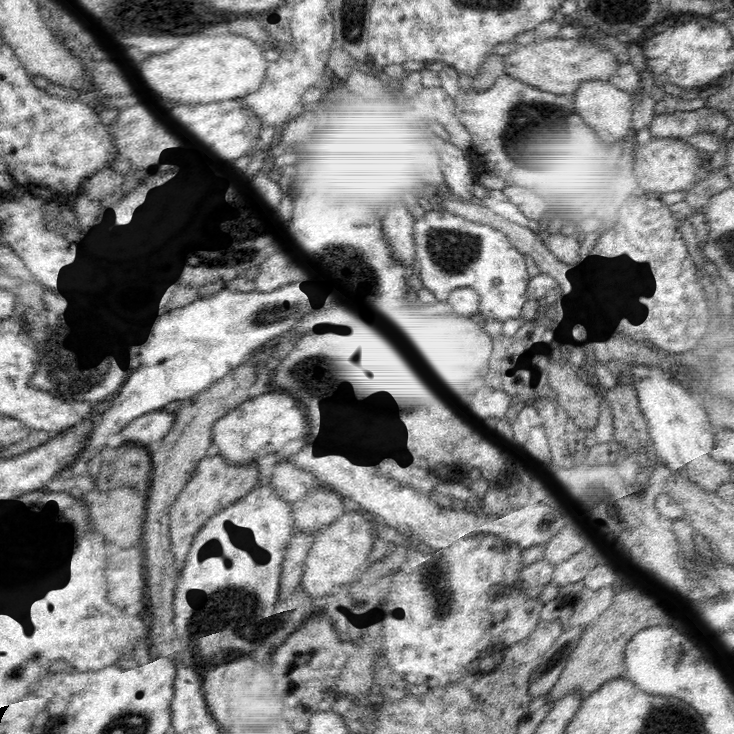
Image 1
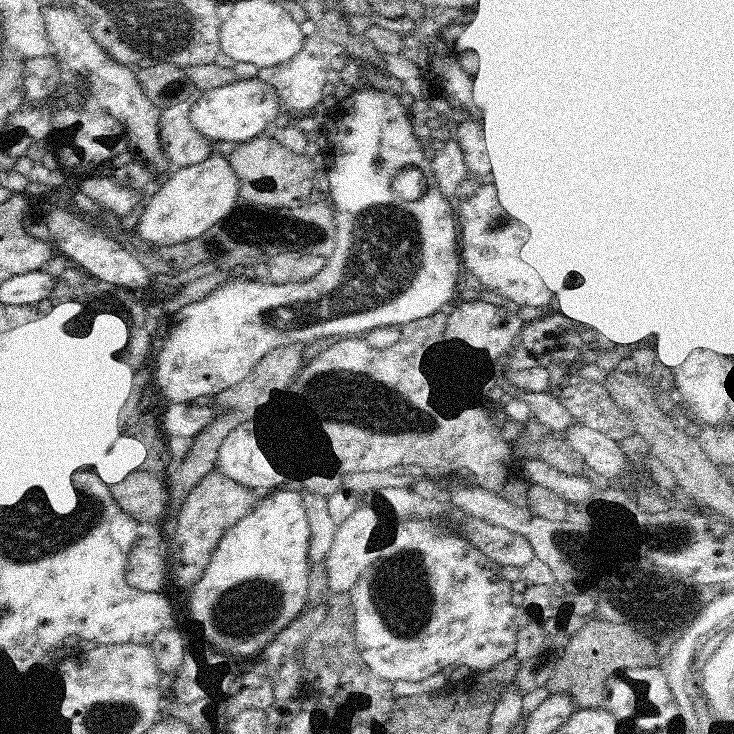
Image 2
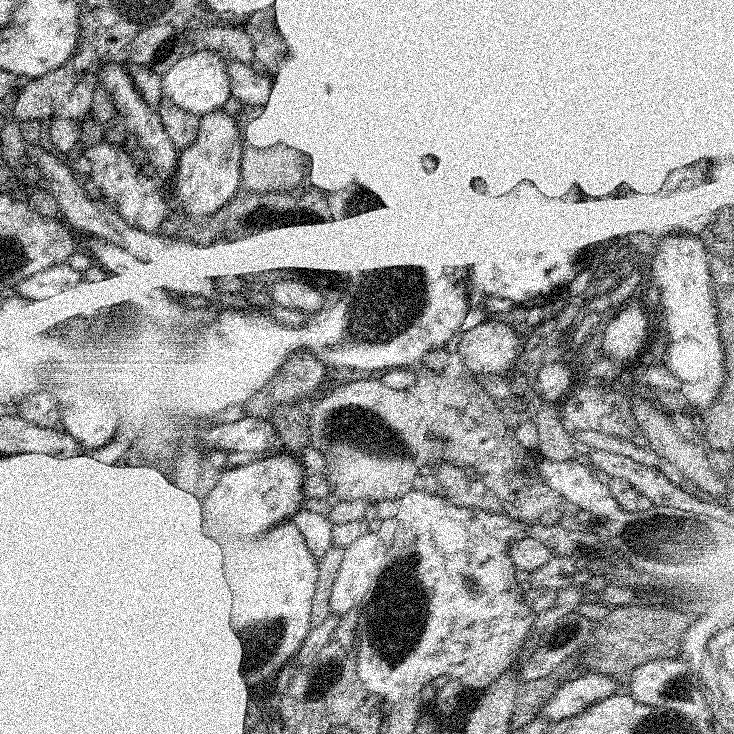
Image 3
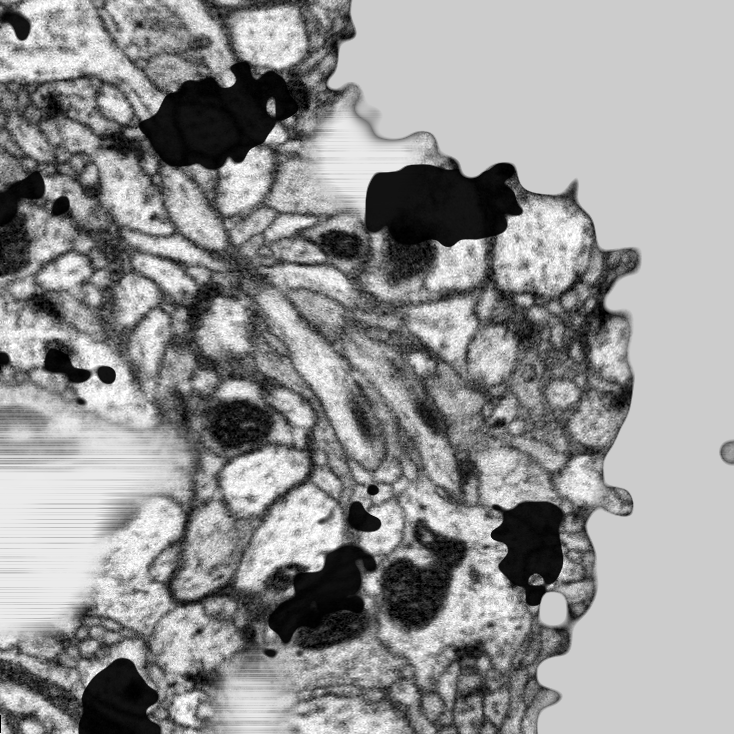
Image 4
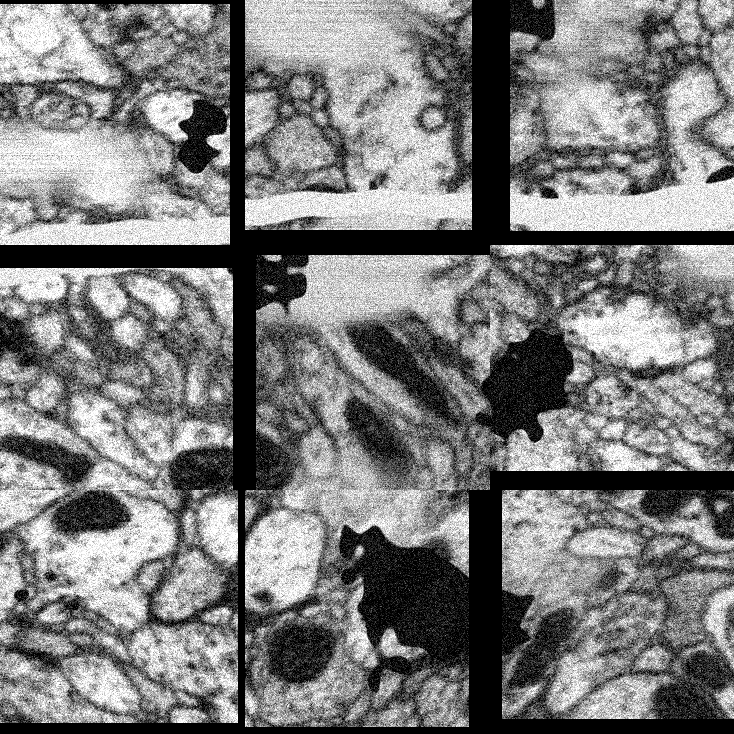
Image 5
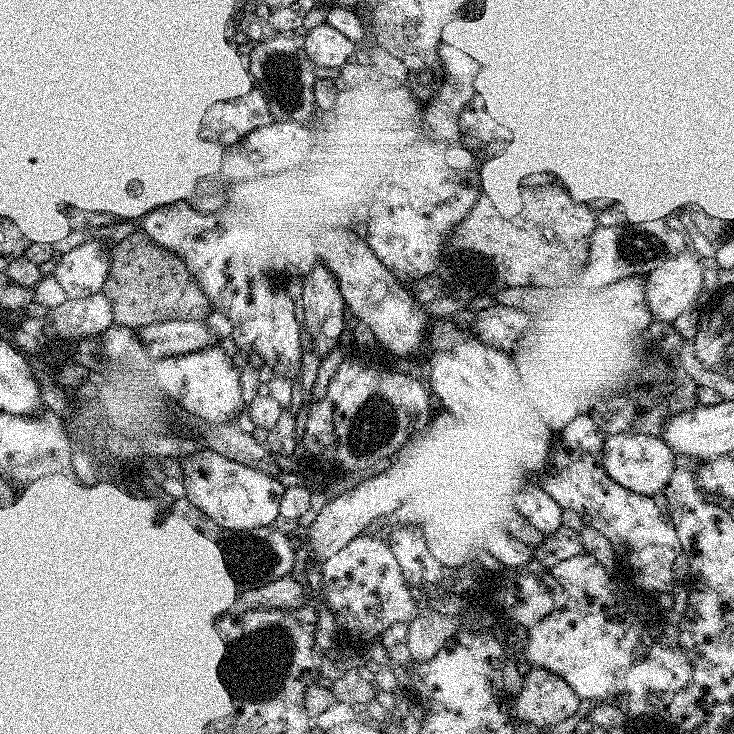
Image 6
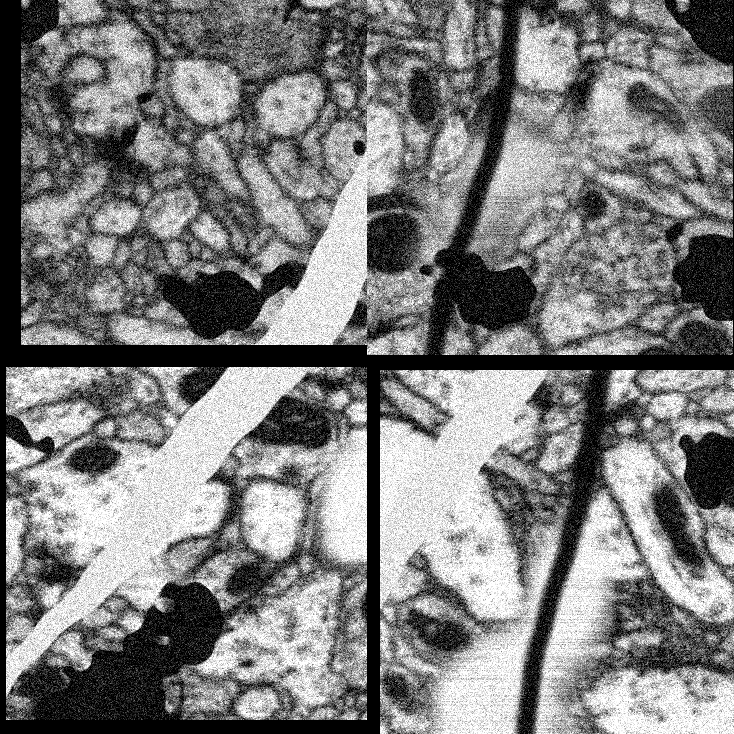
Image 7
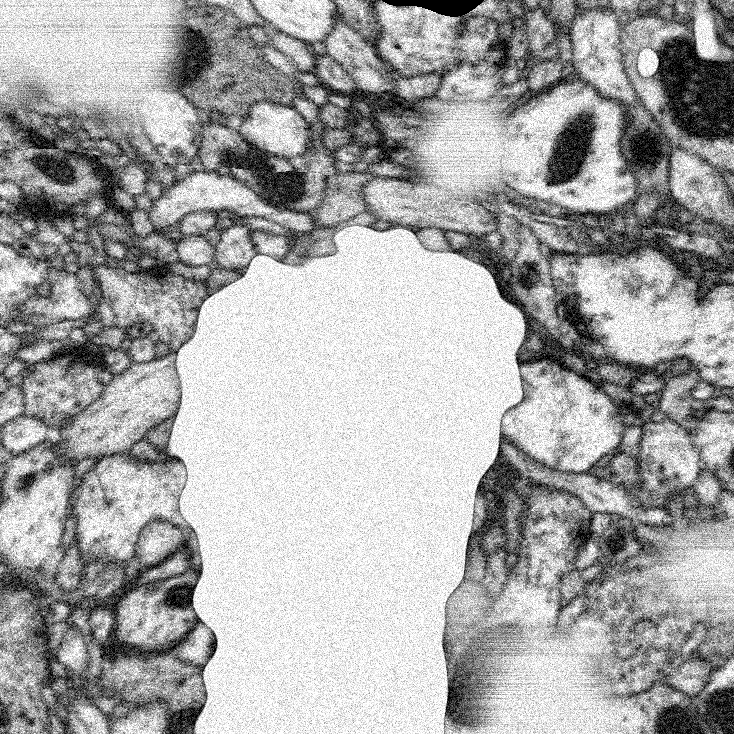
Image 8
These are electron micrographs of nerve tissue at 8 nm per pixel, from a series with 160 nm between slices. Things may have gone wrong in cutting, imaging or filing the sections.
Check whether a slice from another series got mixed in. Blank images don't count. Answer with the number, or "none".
6

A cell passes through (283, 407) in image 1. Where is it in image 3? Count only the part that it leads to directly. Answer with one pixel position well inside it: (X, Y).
(247, 502)

